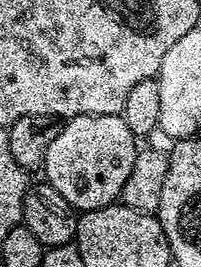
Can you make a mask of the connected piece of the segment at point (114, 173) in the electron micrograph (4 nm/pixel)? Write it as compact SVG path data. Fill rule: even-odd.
M80 115L70 118L60 128L57 139L49 143L42 172L47 173L46 184L61 191L61 195L65 195L65 199L76 211L100 209L106 205L114 205L120 200L125 179L129 179L129 171L133 171L136 152L137 139L129 131L122 115Z

